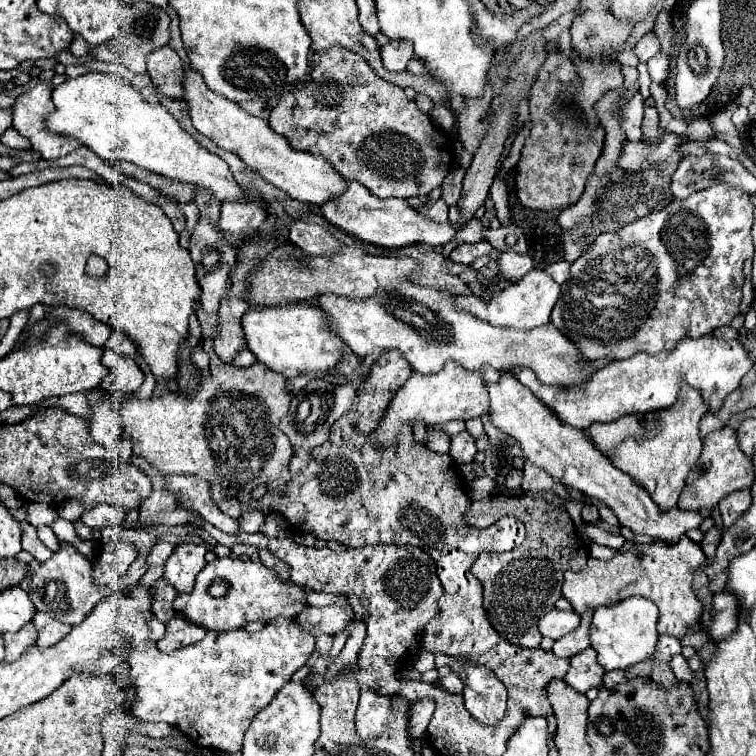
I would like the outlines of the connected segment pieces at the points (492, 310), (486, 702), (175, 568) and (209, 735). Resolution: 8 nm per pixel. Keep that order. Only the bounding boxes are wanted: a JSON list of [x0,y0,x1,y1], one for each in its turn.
[[453,270,559,330],[461,662,507,724],[165,542,207,594],[127,618,315,754]]

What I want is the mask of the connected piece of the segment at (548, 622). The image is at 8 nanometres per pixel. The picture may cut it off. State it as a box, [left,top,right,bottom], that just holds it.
[539,608,579,640]

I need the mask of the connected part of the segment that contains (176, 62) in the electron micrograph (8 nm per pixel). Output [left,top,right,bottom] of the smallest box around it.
[147,46,183,98]

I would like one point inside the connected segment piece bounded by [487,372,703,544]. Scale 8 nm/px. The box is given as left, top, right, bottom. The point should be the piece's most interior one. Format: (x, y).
(566, 453)

